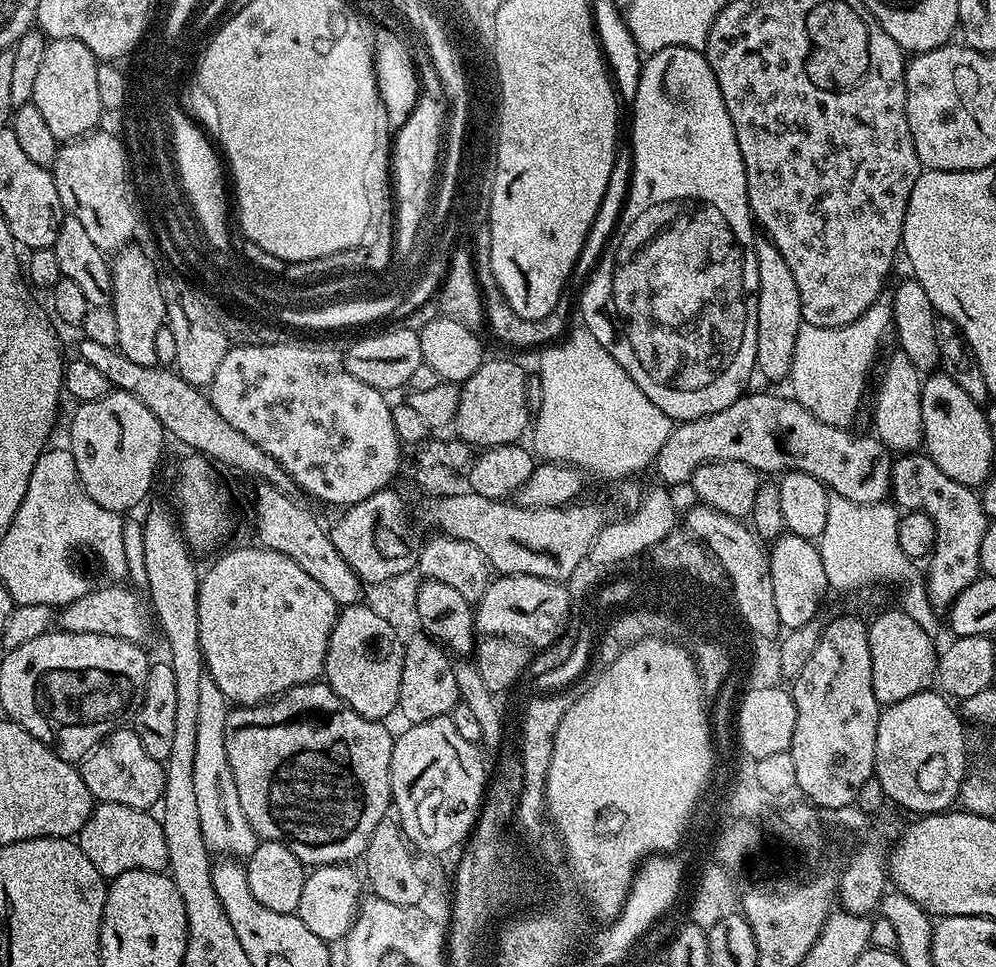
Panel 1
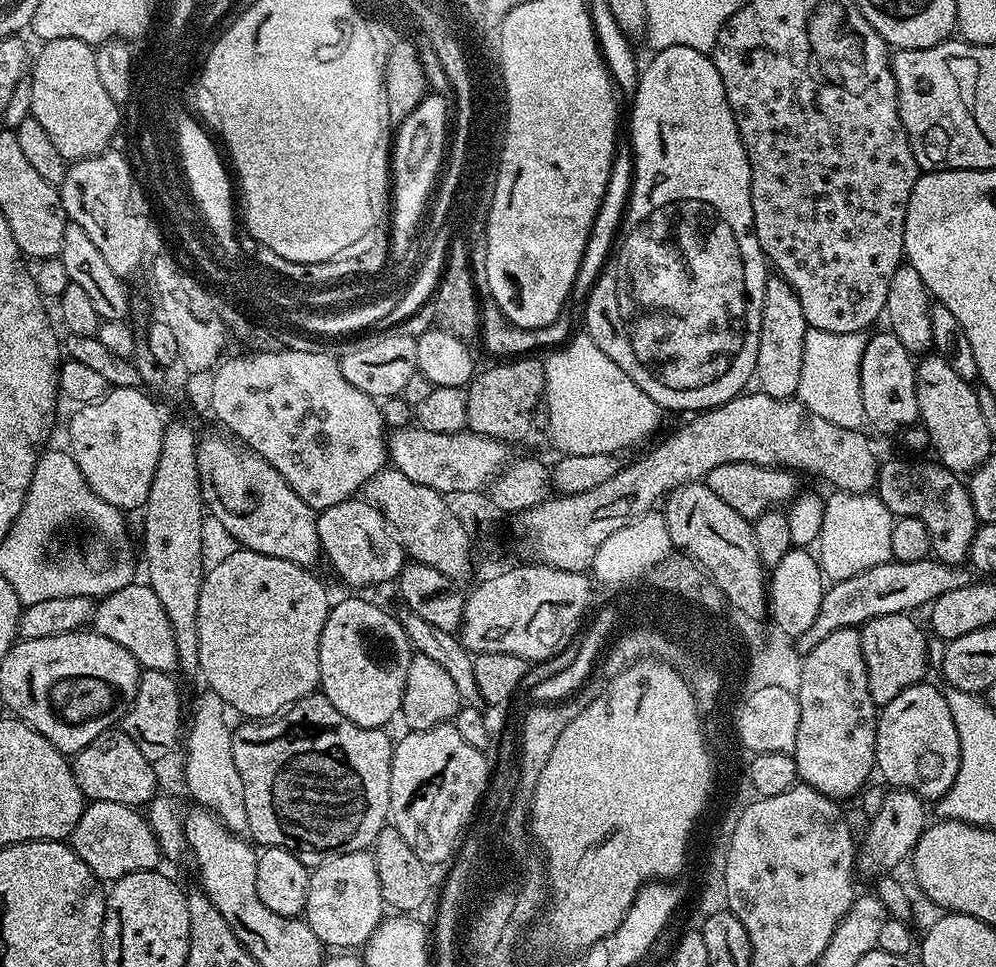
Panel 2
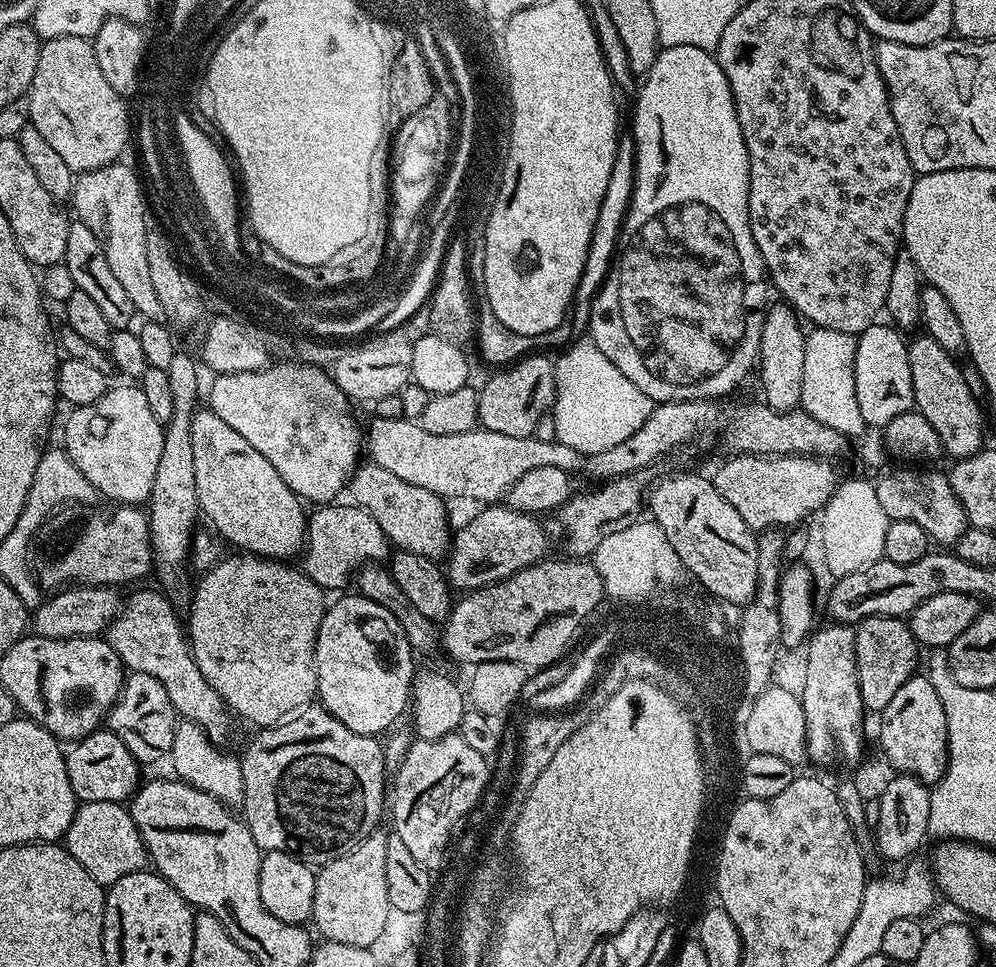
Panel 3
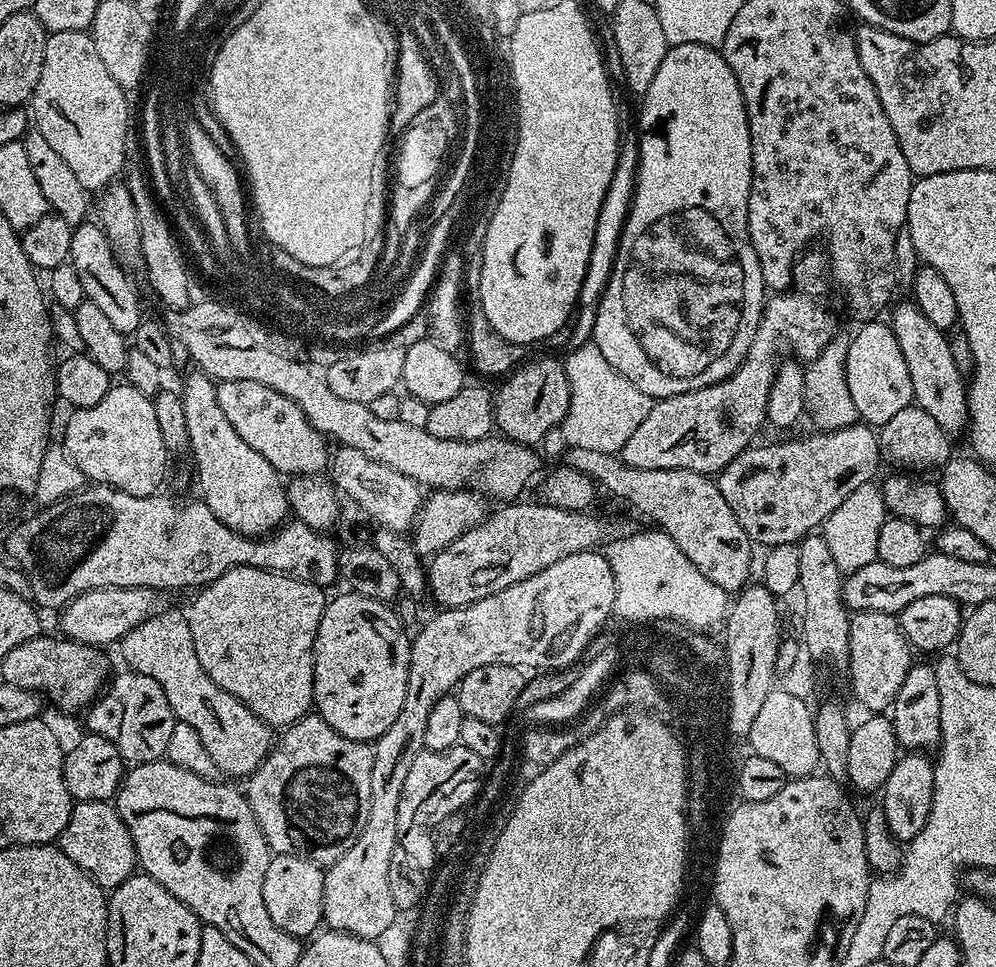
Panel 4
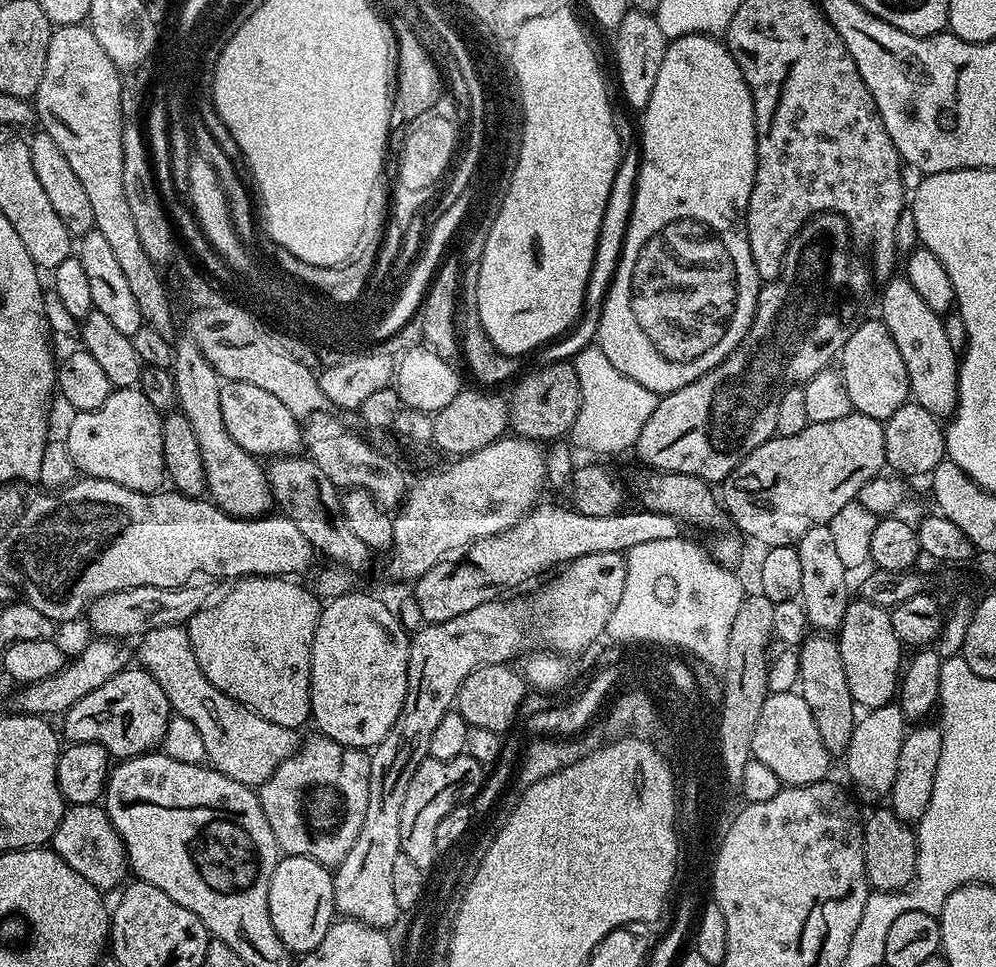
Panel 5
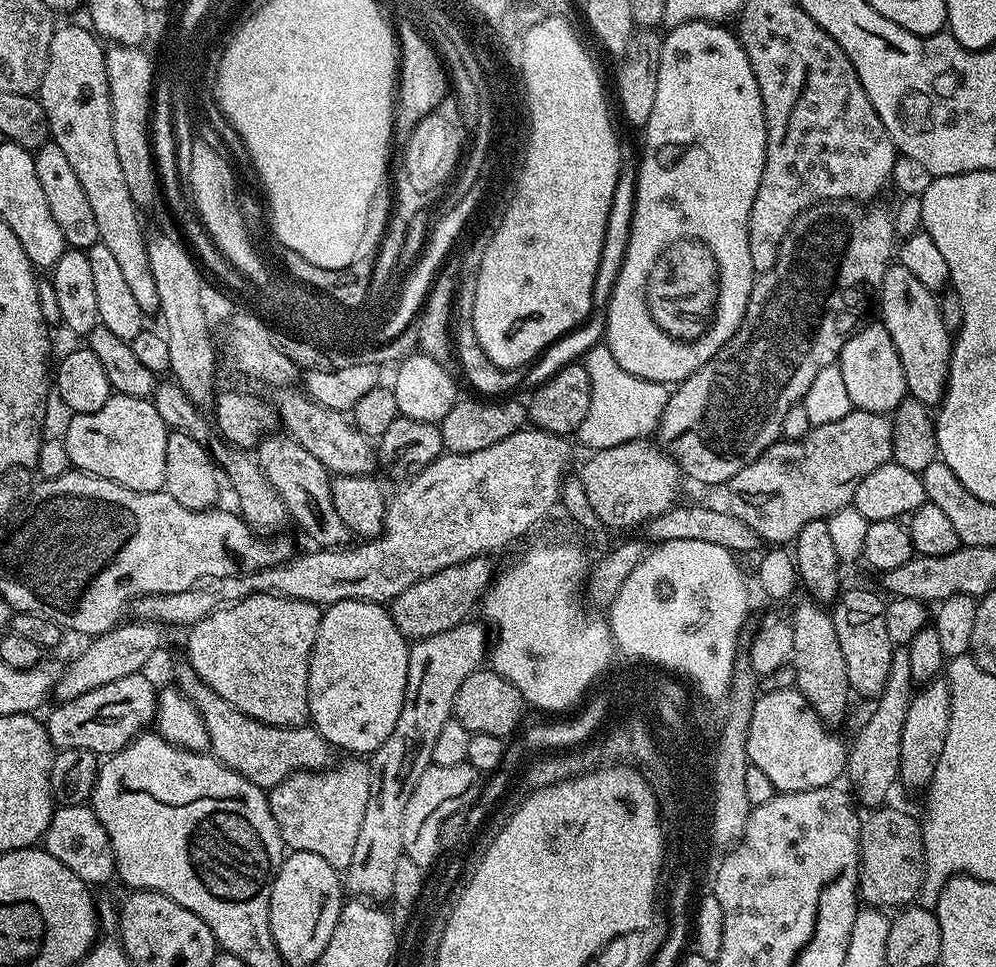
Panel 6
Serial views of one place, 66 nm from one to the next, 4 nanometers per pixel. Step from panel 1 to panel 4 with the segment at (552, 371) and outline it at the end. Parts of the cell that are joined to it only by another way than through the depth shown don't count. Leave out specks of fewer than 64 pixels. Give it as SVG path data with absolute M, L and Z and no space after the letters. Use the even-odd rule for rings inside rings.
M594 342L580 344L562 363L570 382L570 406L562 425L564 444L586 446L586 450L619 453L620 448L638 430L642 418L652 409L653 401L634 382L630 382L606 358Z

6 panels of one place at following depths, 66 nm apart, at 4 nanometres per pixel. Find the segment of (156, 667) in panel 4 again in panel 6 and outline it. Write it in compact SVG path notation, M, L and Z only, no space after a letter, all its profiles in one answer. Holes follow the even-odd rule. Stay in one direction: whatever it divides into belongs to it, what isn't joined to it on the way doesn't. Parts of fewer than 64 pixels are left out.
M187 662L177 666L174 684L186 698L190 698L198 714L202 714L202 722L206 722L206 734L210 734L211 755L230 770L242 774L242 778L254 782L254 786L270 790L296 772L319 772L333 763L334 749L316 728L283 728L250 719L230 706L226 698L214 694L214 690L210 690L198 678L198 674Z

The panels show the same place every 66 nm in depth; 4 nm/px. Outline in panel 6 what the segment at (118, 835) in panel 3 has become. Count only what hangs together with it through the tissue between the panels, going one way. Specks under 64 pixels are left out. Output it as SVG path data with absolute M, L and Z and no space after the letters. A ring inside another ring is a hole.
M82 804L57 807L50 818L50 826L44 835L42 847L45 852L54 854L54 858L58 858L62 866L70 866L70 870L74 870L74 874L78 874L78 878L82 878L89 886L104 884L116 876L114 850L110 846L110 838L102 822L98 822L98 818L92 813L91 807Z

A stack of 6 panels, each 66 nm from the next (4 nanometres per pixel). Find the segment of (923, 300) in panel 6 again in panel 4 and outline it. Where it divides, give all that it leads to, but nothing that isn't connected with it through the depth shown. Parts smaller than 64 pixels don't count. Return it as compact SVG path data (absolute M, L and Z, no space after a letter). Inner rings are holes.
M897 303L891 309L893 312L890 323L894 330L894 338L898 338L898 346L902 346L906 370L910 370L914 404L926 410L947 434L963 433L968 426L966 377L958 374L958 366L954 366L945 329L934 326L934 322L926 319L926 314L922 314L916 303L907 303Z

